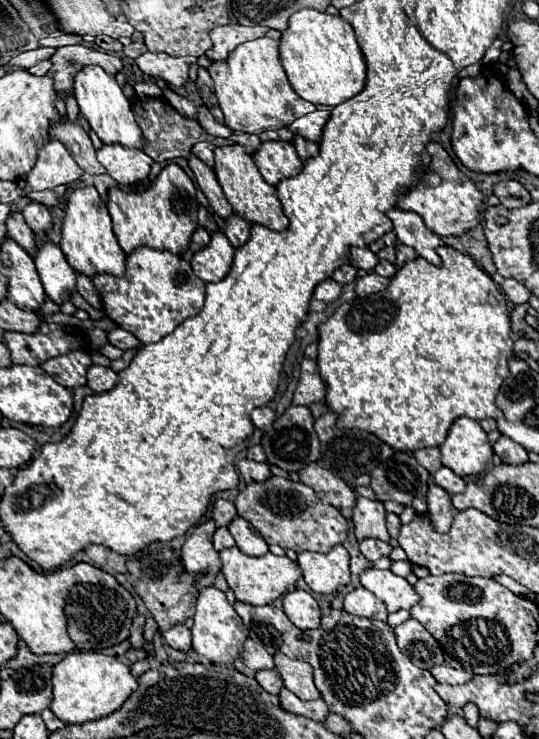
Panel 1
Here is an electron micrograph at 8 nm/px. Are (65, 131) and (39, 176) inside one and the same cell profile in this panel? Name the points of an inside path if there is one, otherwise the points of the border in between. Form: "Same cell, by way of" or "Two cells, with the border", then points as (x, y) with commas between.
Two cells, with the border (50, 139), (62, 142), (69, 151), (69, 154), (75, 159), (75, 162), (84, 170), (84, 173)

